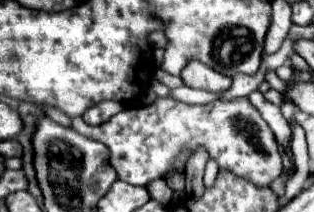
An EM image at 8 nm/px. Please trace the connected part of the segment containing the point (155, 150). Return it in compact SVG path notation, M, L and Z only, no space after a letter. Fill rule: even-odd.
M157 98L149 106L127 108L101 126L89 126L83 118L71 118L71 128L87 138L103 142L111 150L111 164L119 180L133 186L147 186L151 180L163 178L173 168L175 156L183 148L195 152L197 146L205 146L209 156L219 162L219 168L249 178L257 186L269 186L283 170L275 136L247 98L231 102L215 100L205 106Z

